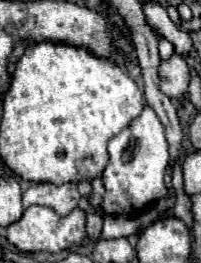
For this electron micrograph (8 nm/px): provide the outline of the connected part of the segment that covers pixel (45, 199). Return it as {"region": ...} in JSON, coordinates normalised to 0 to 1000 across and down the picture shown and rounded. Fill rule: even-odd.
{"region":[[[169,696],[139,726],[109,741],[109,779],[139,795],[149,779],[239,779],[289,817],[338,817],[368,787],[388,787],[398,734],[368,696]]]}

